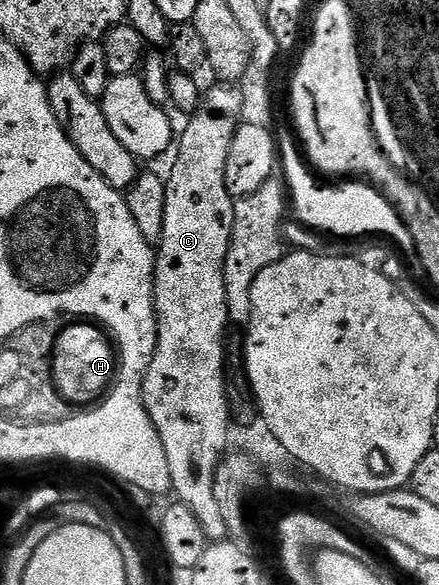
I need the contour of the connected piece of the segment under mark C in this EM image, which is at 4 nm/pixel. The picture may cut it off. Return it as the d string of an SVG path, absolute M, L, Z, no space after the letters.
M204 101L190 115L191 123L183 130L183 135L178 135L177 149L174 151L175 163L171 166L171 175L166 175L165 181L167 191L165 192L165 224L163 225L163 235L157 244L155 255L155 317L159 320L159 339L155 345L154 354L150 355L148 364L145 366L143 379L143 404L147 407L153 424L161 436L162 447L165 448L166 459L169 463L171 487L176 499L185 503L197 516L203 530L210 541L224 541L227 535L227 528L222 517L221 509L214 496L214 475L216 474L217 463L220 461L221 452L226 446L226 432L232 429L231 410L227 407L227 386L223 383L223 333L229 327L227 316L227 293L225 292L225 260L231 247L231 229L235 223L235 203L236 199L229 194L229 189L225 184L226 160L231 152L231 141L234 138L237 127L237 118L231 115L219 102Z

